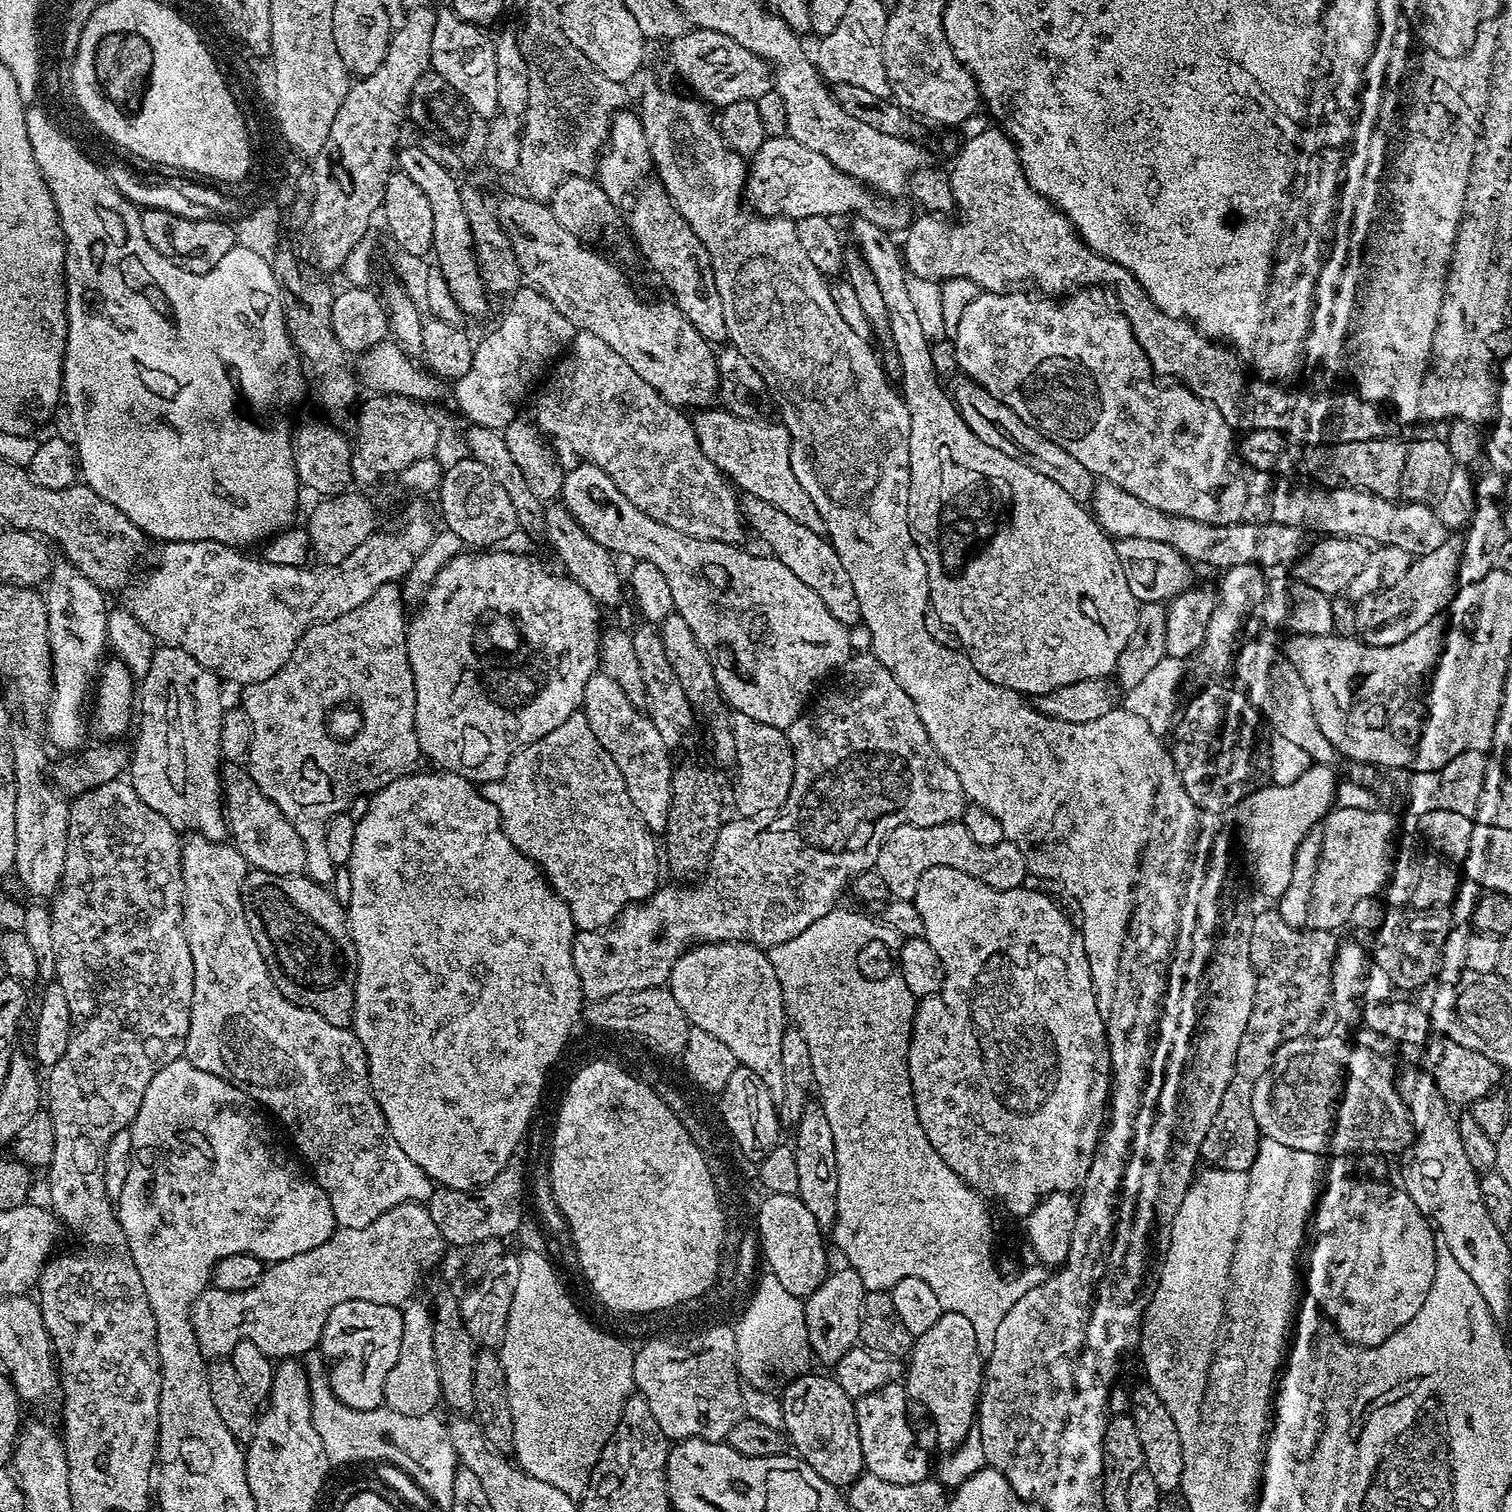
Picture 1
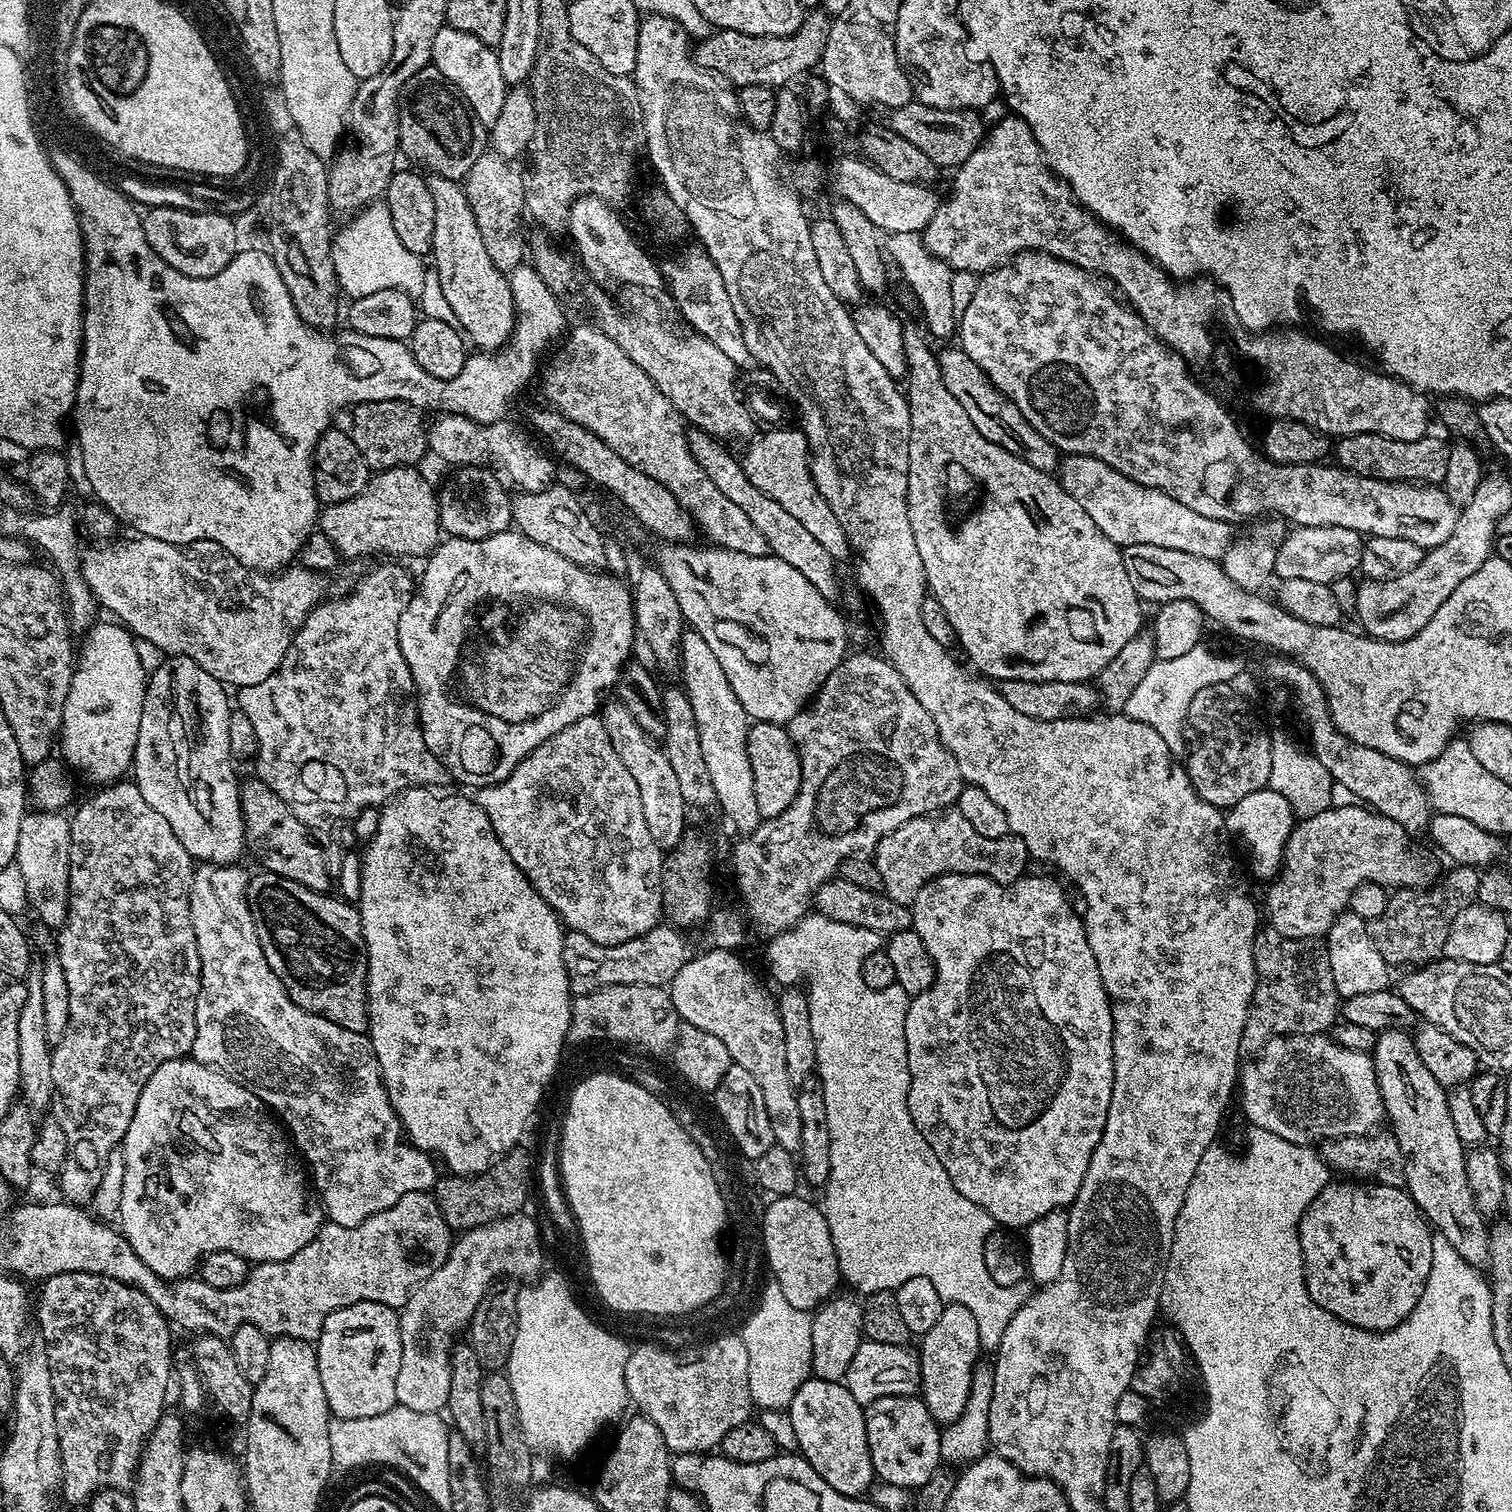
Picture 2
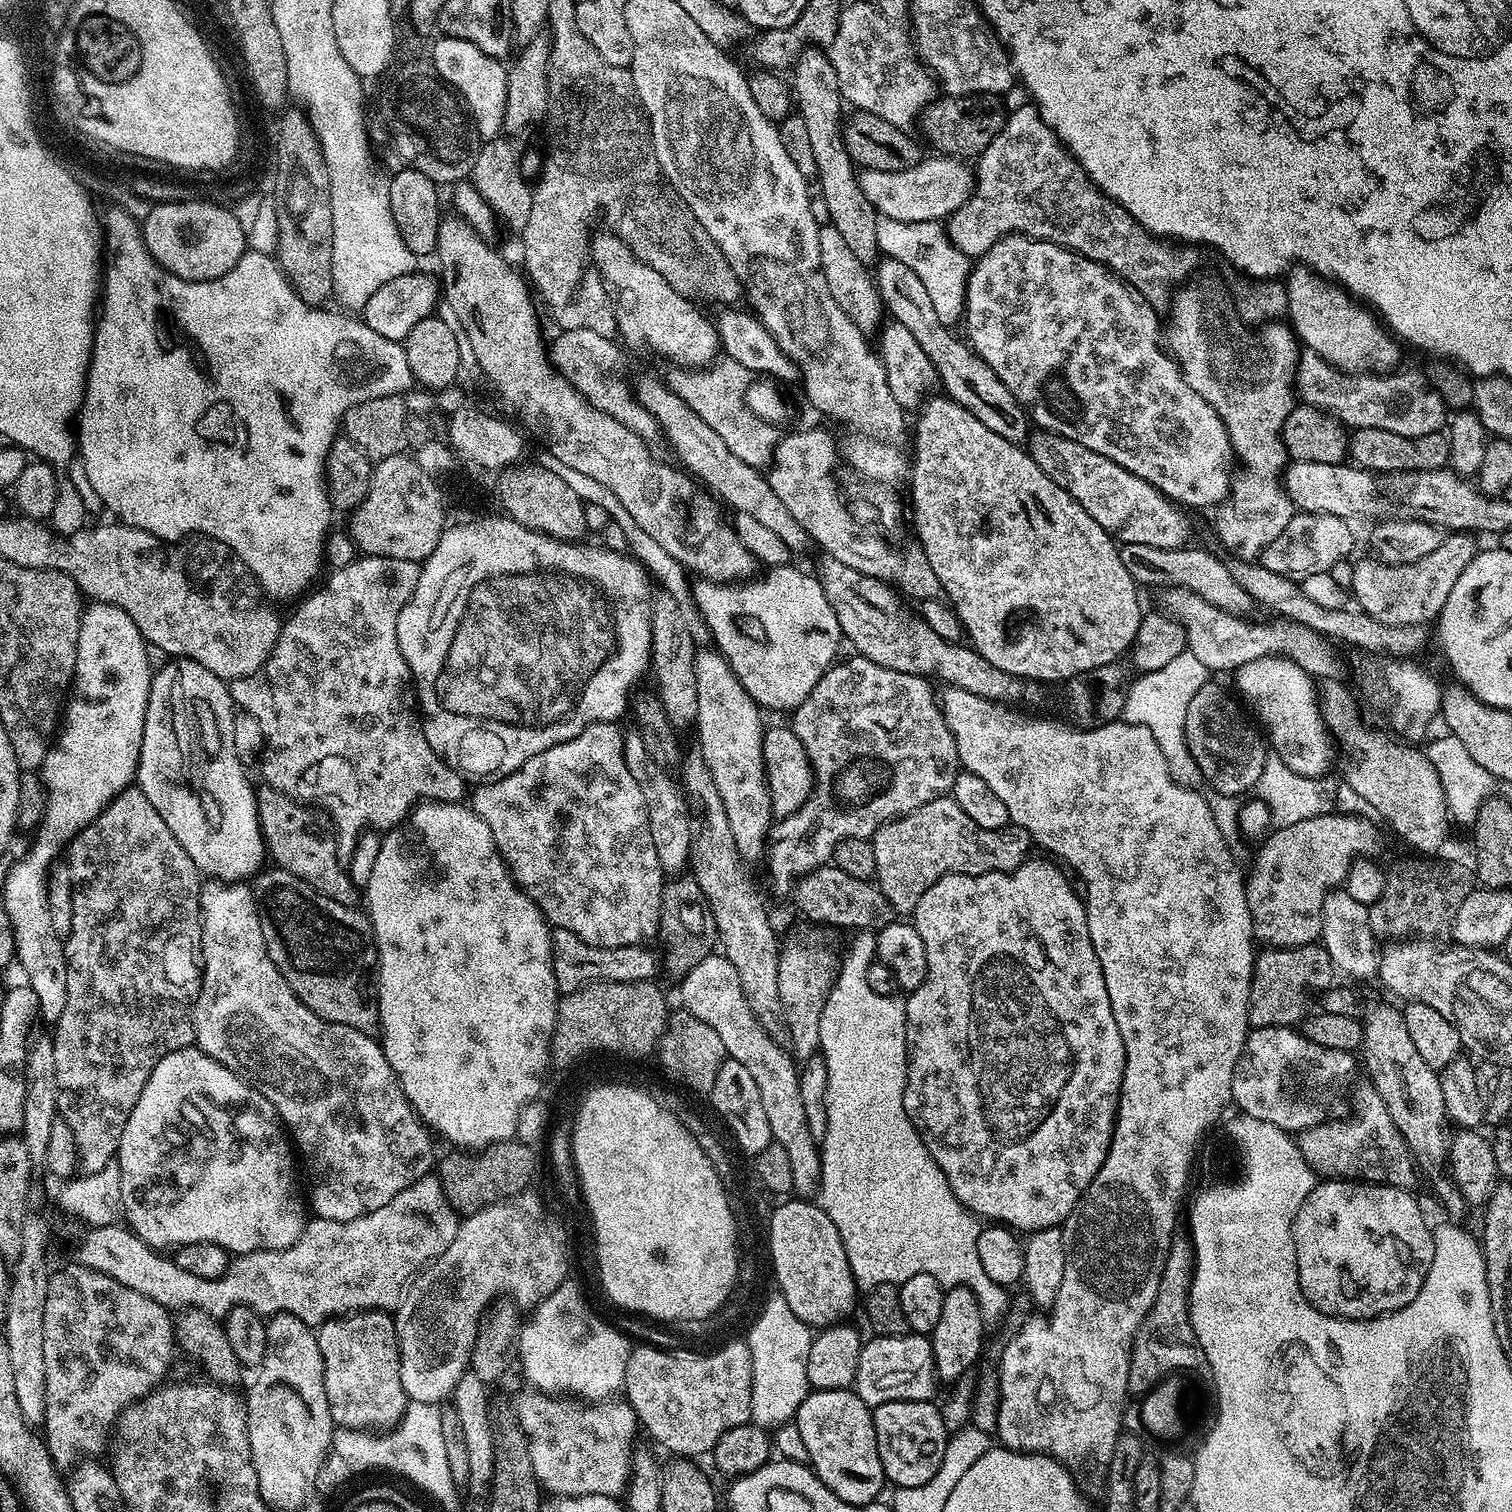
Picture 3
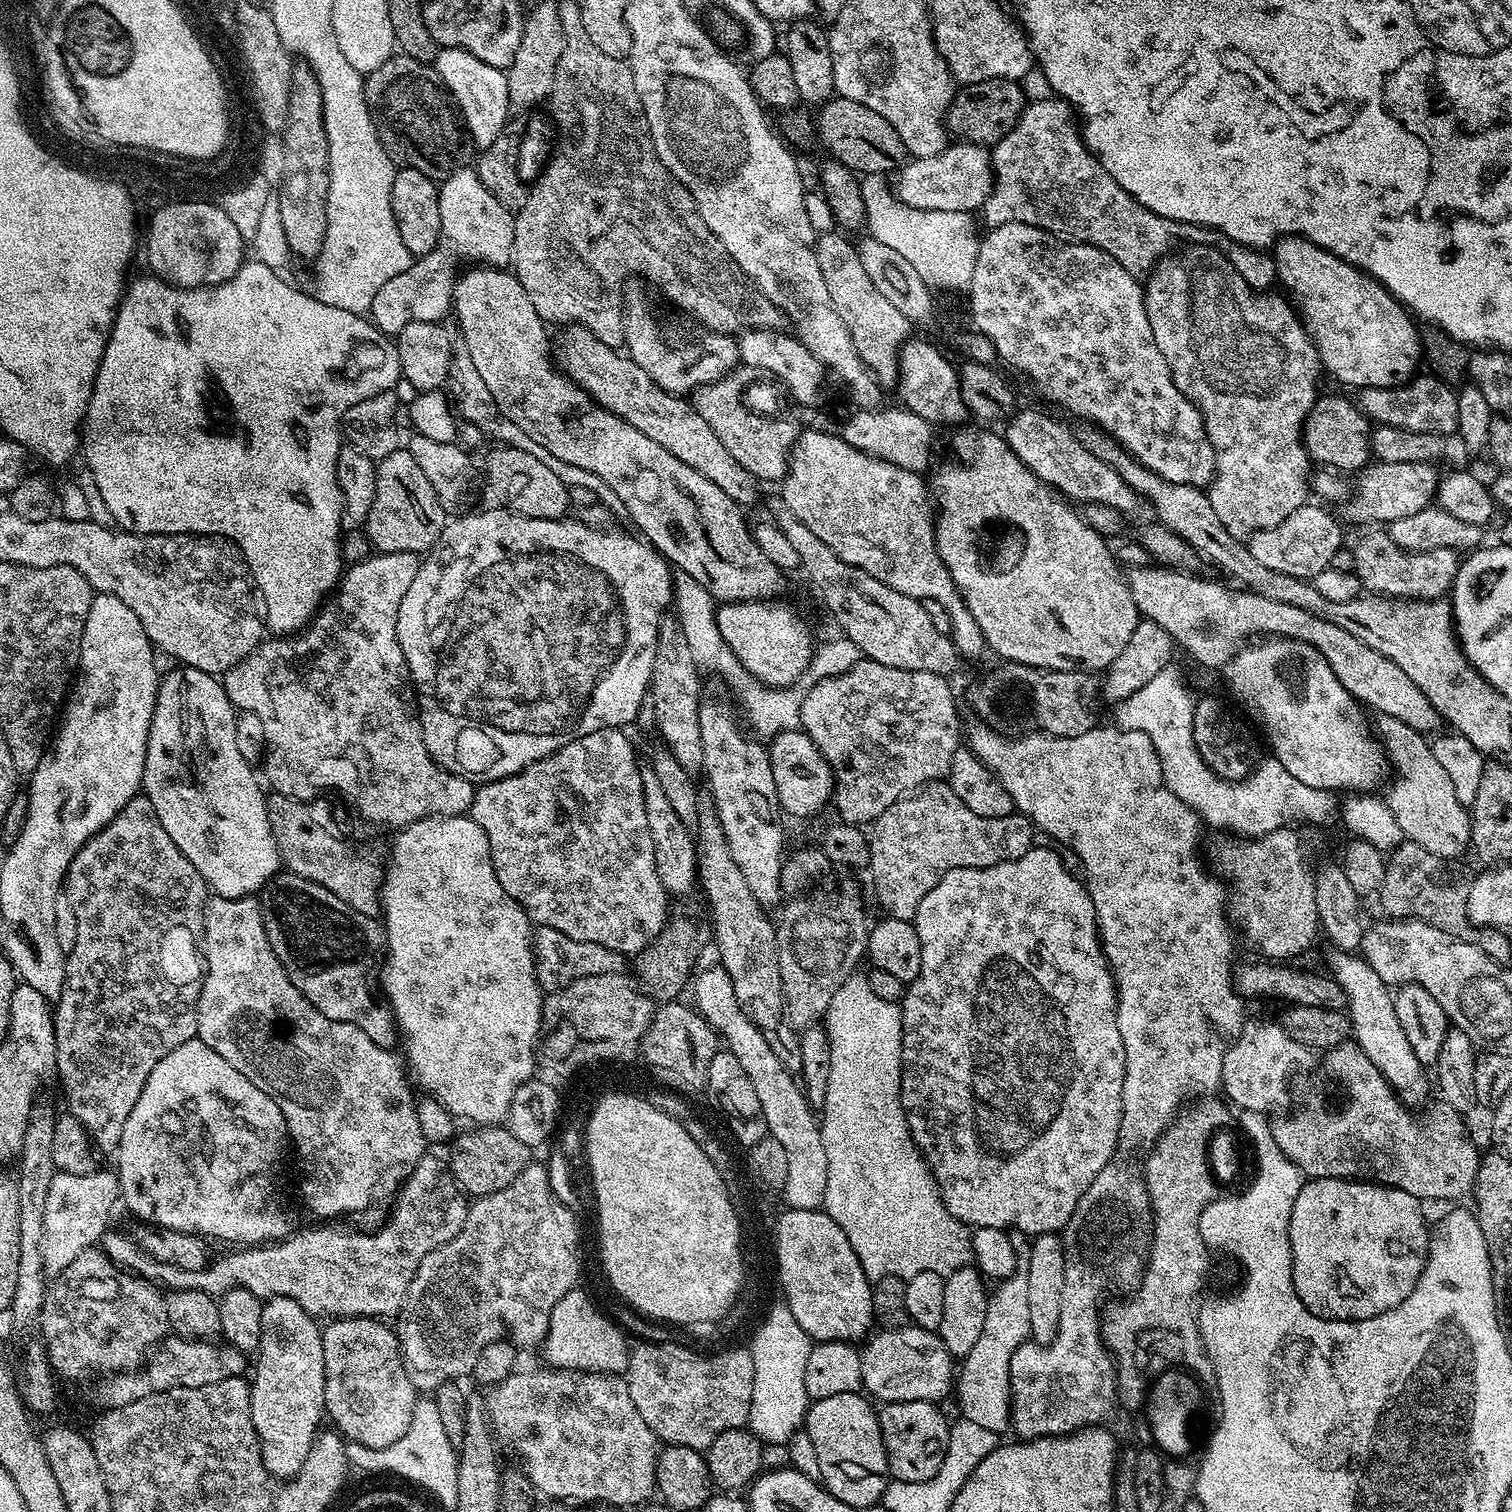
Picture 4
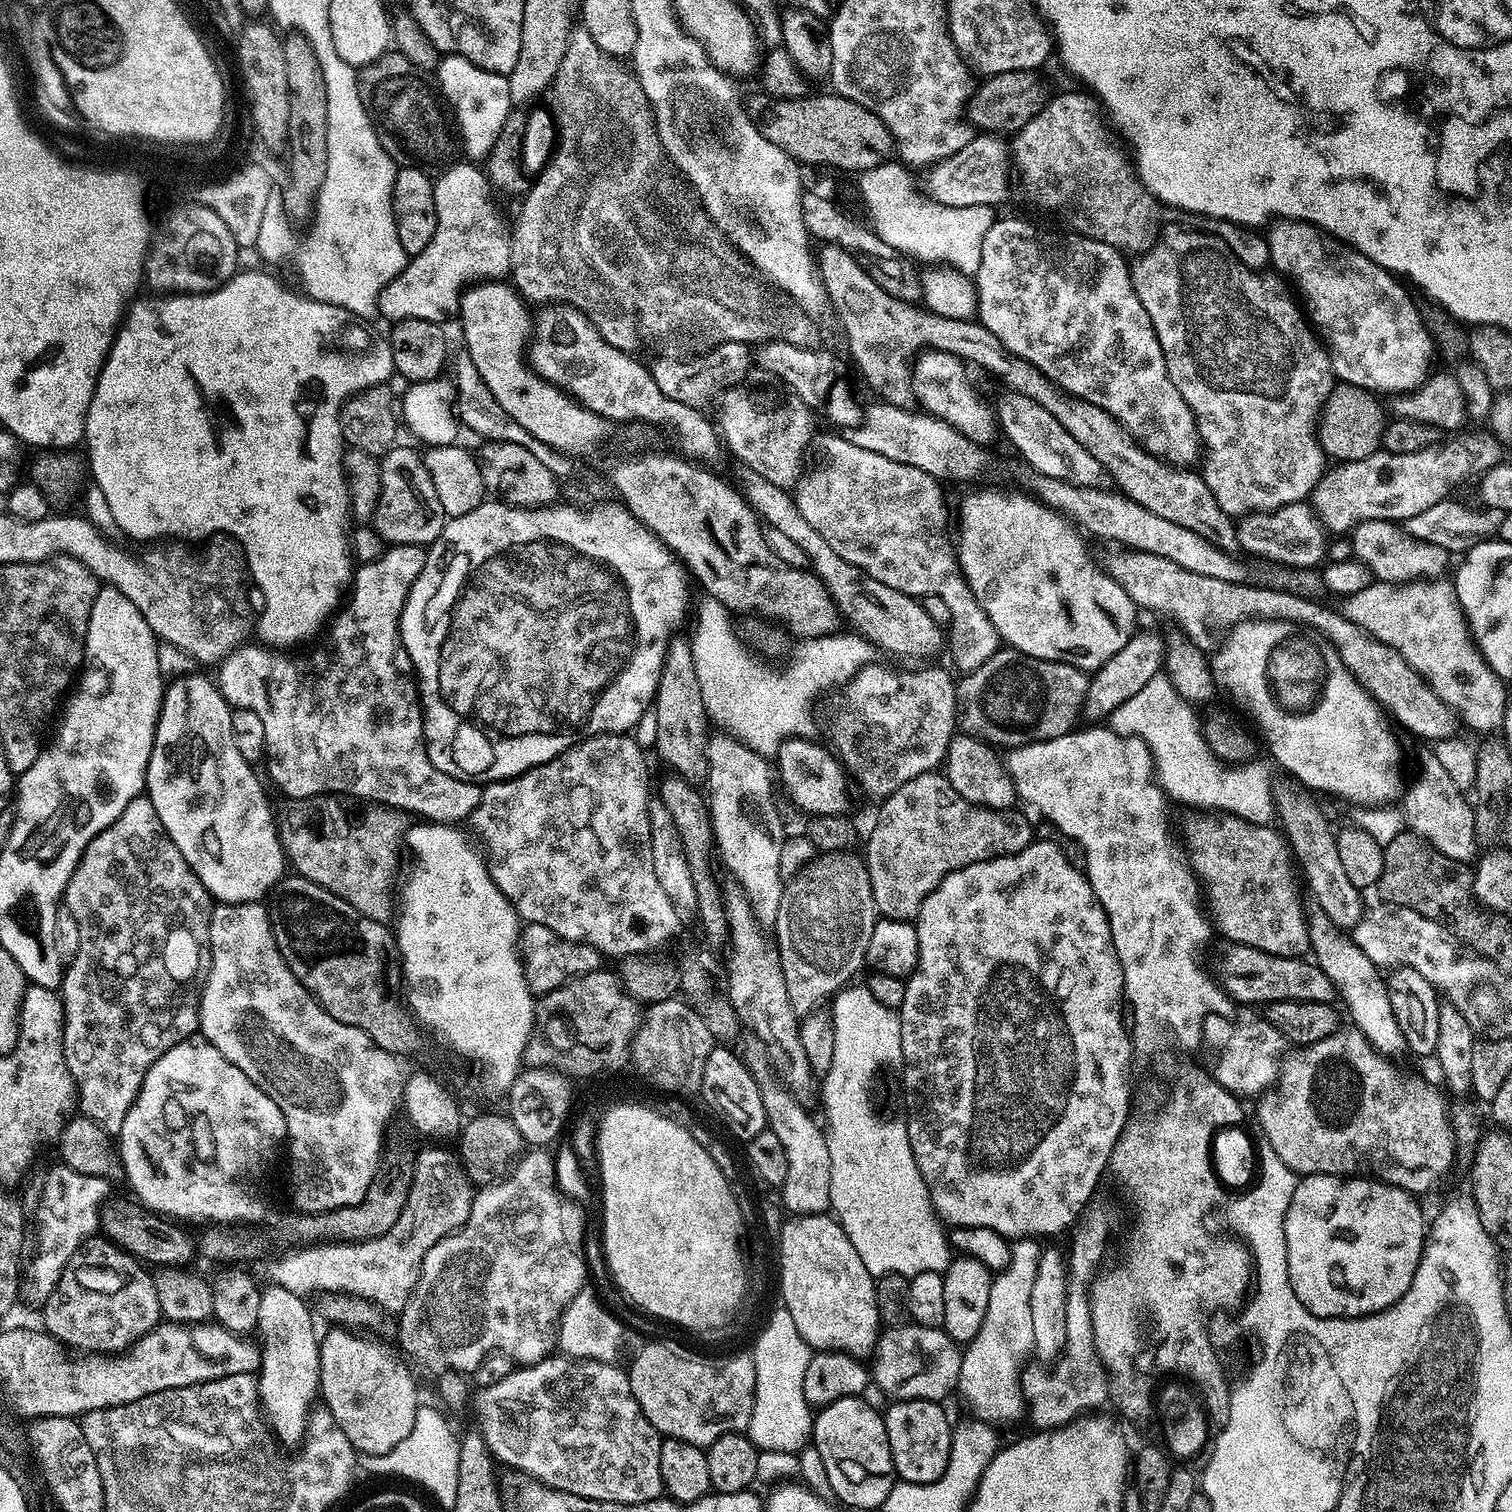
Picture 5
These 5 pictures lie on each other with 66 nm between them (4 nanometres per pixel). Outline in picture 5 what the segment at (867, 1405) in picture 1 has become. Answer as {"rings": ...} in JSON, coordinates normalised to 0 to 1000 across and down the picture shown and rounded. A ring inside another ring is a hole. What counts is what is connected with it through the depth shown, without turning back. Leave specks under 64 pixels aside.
{"rings":[[[616,925],[594,926],[588,928],[583,936],[586,951],[589,951],[589,962],[591,964],[593,977],[599,981],[616,981],[623,978],[628,965],[630,940],[627,940],[624,931]]]}

